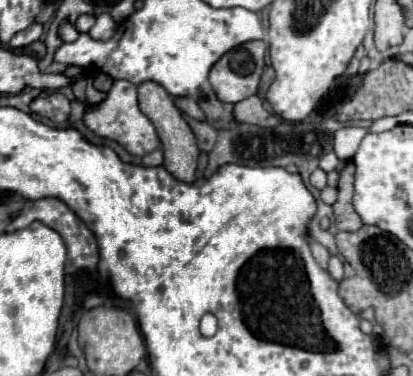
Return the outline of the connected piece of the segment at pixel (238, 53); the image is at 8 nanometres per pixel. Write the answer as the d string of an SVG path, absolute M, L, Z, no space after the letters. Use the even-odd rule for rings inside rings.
M248 41L228 51L210 69L210 85L224 103L238 103L256 93L264 71L264 41Z

